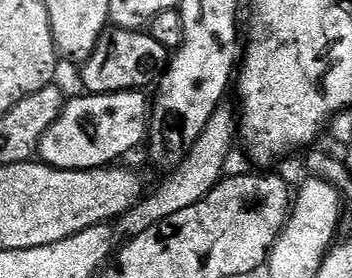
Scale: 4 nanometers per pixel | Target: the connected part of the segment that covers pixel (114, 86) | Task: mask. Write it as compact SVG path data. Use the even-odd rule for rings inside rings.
M108 28L99 37L97 47L82 62L81 81L88 94L130 93L143 91L147 84L158 82L167 67L169 51L150 32L137 29Z

